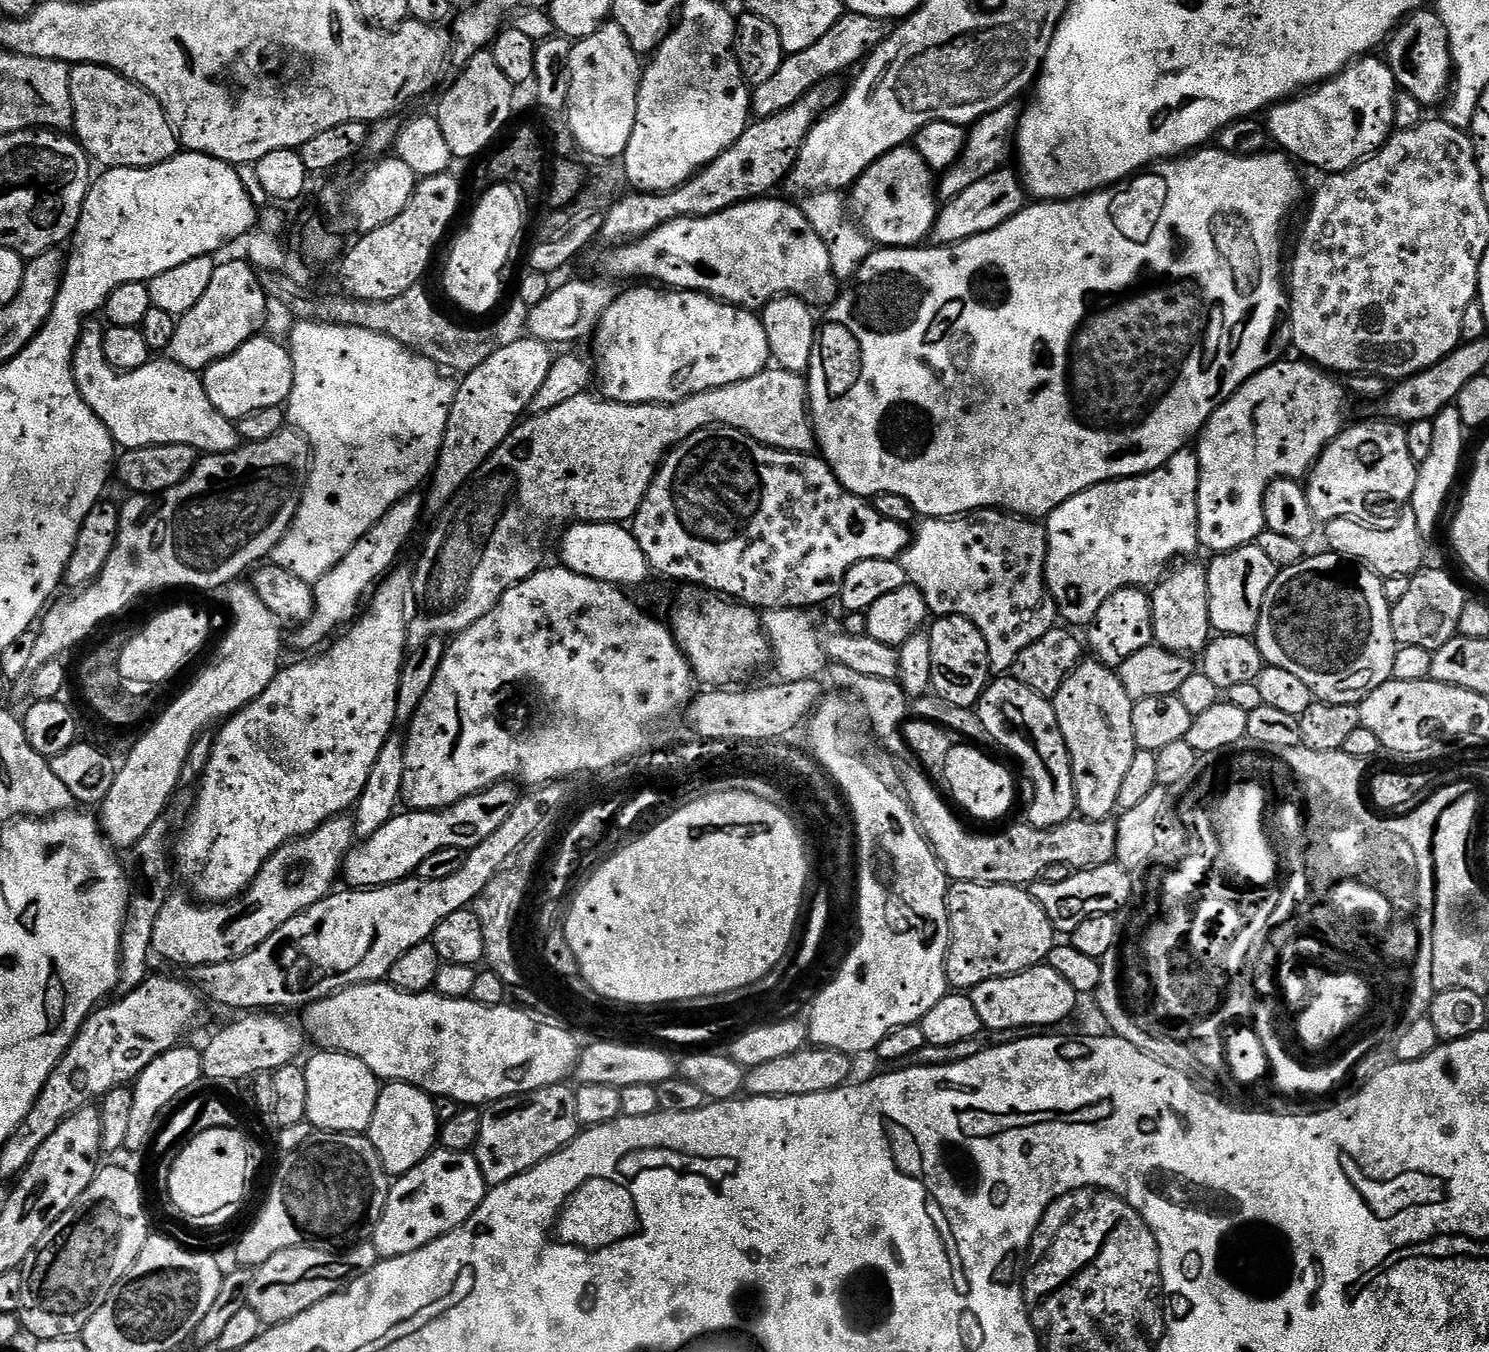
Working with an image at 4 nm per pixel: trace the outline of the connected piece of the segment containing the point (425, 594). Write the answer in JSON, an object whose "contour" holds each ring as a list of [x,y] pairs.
{"contour":[[[769,366],[763,368],[758,374],[754,374],[754,378],[746,378],[742,382],[734,382],[730,386],[718,386],[714,390],[694,394],[690,398],[679,400],[673,404],[623,404],[603,399],[596,394],[585,394],[578,398],[570,398],[570,402],[562,402],[562,406],[554,406],[554,410],[546,410],[546,414],[541,416],[529,415],[527,419],[512,429],[506,442],[502,442],[502,446],[498,450],[494,450],[494,454],[490,454],[490,458],[486,458],[486,462],[482,462],[478,471],[464,483],[462,490],[456,492],[456,497],[449,502],[447,508],[435,517],[436,525],[433,526],[432,533],[429,534],[428,541],[425,542],[424,549],[420,552],[420,561],[417,562],[416,568],[414,567],[412,572],[411,599],[414,601],[414,611],[410,616],[411,635],[416,638],[429,636],[448,638],[453,634],[467,630],[474,622],[478,622],[478,618],[485,616],[497,604],[506,590],[510,590],[518,582],[522,582],[540,571],[545,563],[544,551],[548,548],[548,539],[552,535],[555,537],[565,525],[577,522],[581,524],[618,524],[631,521],[650,490],[652,479],[656,477],[656,469],[659,468],[661,460],[677,444],[690,438],[690,434],[694,434],[698,430],[717,426],[736,428],[742,434],[754,438],[759,444],[765,444],[767,448],[777,448],[783,452],[811,453],[817,447],[817,443],[816,434],[812,431],[812,418],[808,407],[809,387],[809,381],[801,373],[791,372],[779,366]]]}

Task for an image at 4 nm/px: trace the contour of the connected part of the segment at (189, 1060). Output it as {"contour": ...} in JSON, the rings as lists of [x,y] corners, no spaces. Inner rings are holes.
{"contour":[[[177,1046],[166,1050],[142,1074],[136,1077],[132,1093],[134,1094],[134,1107],[130,1110],[130,1126],[126,1126],[126,1142],[123,1151],[140,1152],[144,1147],[151,1145],[154,1140],[152,1127],[156,1124],[156,1119],[160,1116],[160,1111],[167,1104],[172,1104],[183,1092],[188,1092],[199,1080],[202,1080],[204,1071],[202,1070],[202,1052],[197,1048],[184,1048]]]}

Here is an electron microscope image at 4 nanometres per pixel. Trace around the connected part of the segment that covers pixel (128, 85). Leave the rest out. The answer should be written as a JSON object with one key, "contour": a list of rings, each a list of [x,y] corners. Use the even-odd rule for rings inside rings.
{"contour":[[[100,64],[75,65],[68,81],[75,139],[95,163],[97,160],[101,164],[101,169],[149,168],[177,155],[176,129],[146,89]]]}

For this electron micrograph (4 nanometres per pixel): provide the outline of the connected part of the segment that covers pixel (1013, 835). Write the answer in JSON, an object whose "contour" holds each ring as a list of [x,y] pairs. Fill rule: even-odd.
{"contour":[[[915,771],[905,774],[903,791],[916,821],[920,823],[920,829],[932,843],[949,881],[1028,886],[1039,881],[1049,866],[1065,864],[1073,870],[1079,870],[1106,866],[1116,859],[1118,830],[1115,819],[1073,818],[1053,828],[1036,828],[1033,824],[1021,822],[1005,832],[979,836],[976,832],[967,832],[960,825],[959,818],[948,809],[949,801],[944,801],[939,790],[932,785],[935,783],[923,771]]]}

